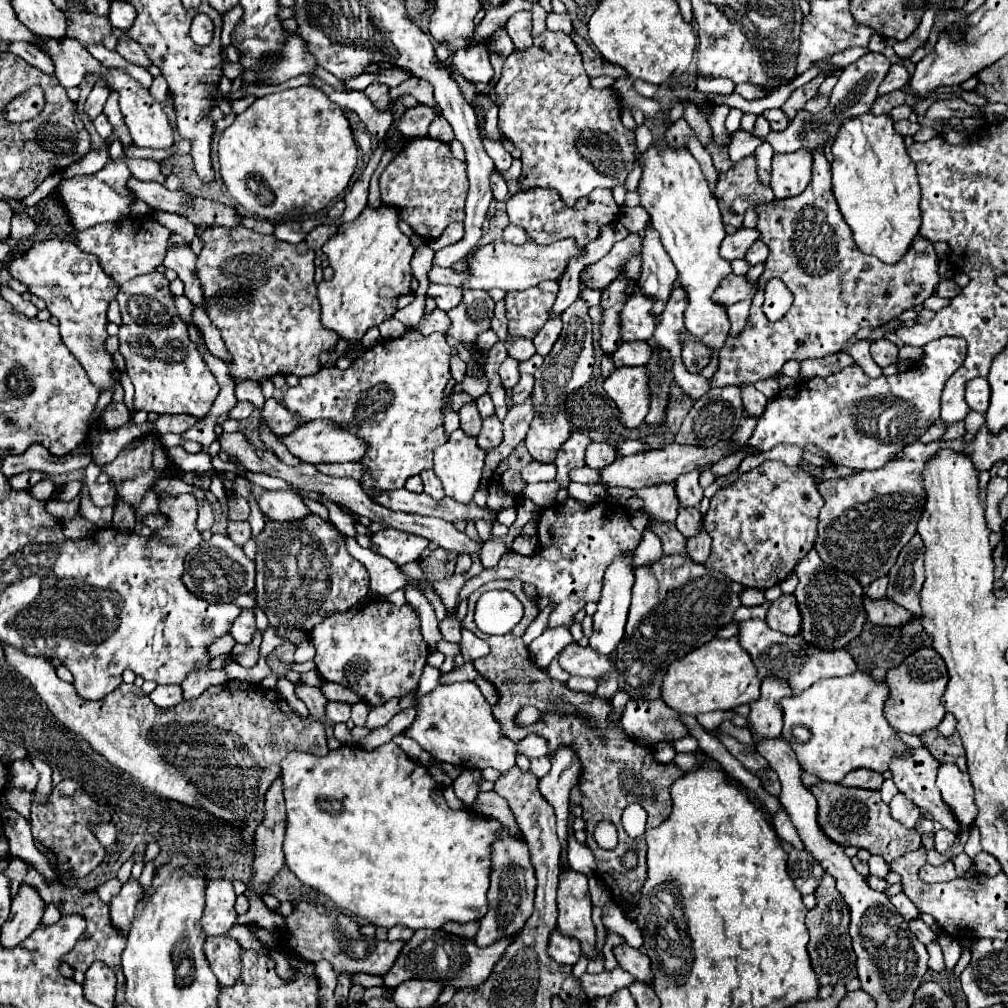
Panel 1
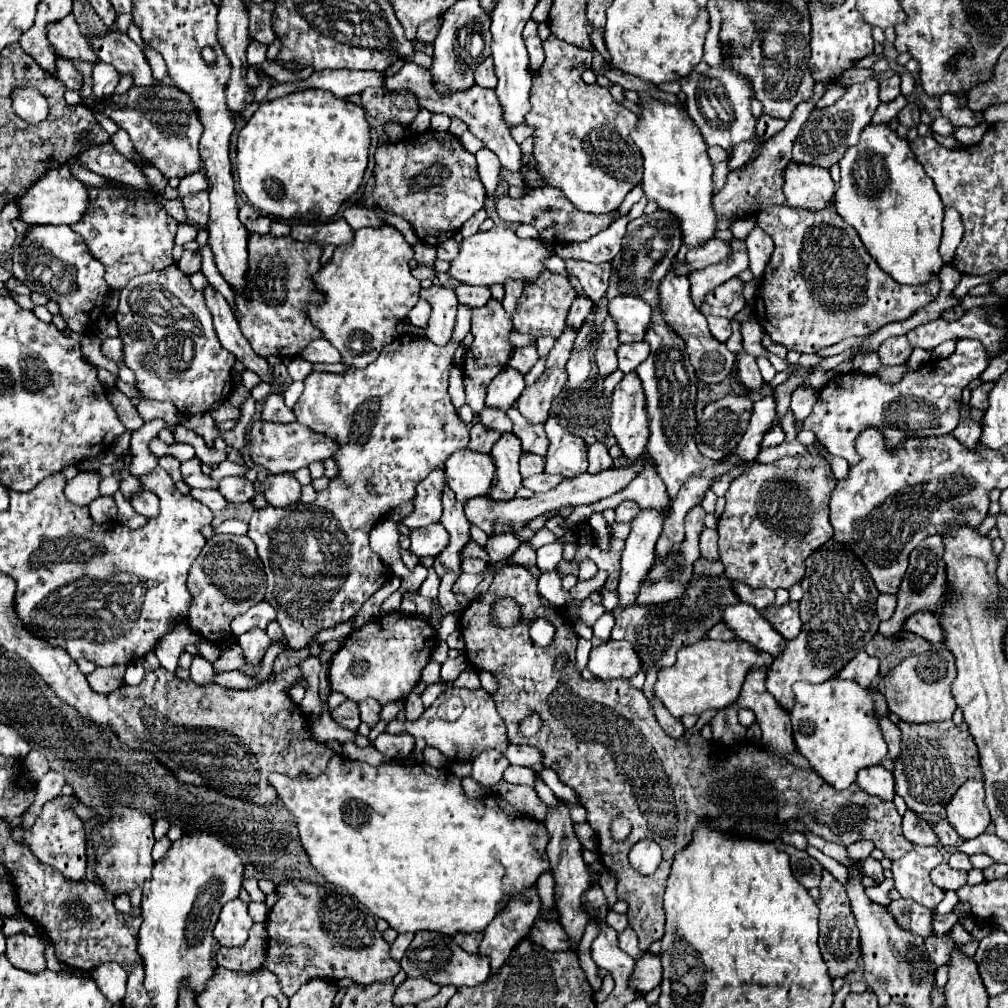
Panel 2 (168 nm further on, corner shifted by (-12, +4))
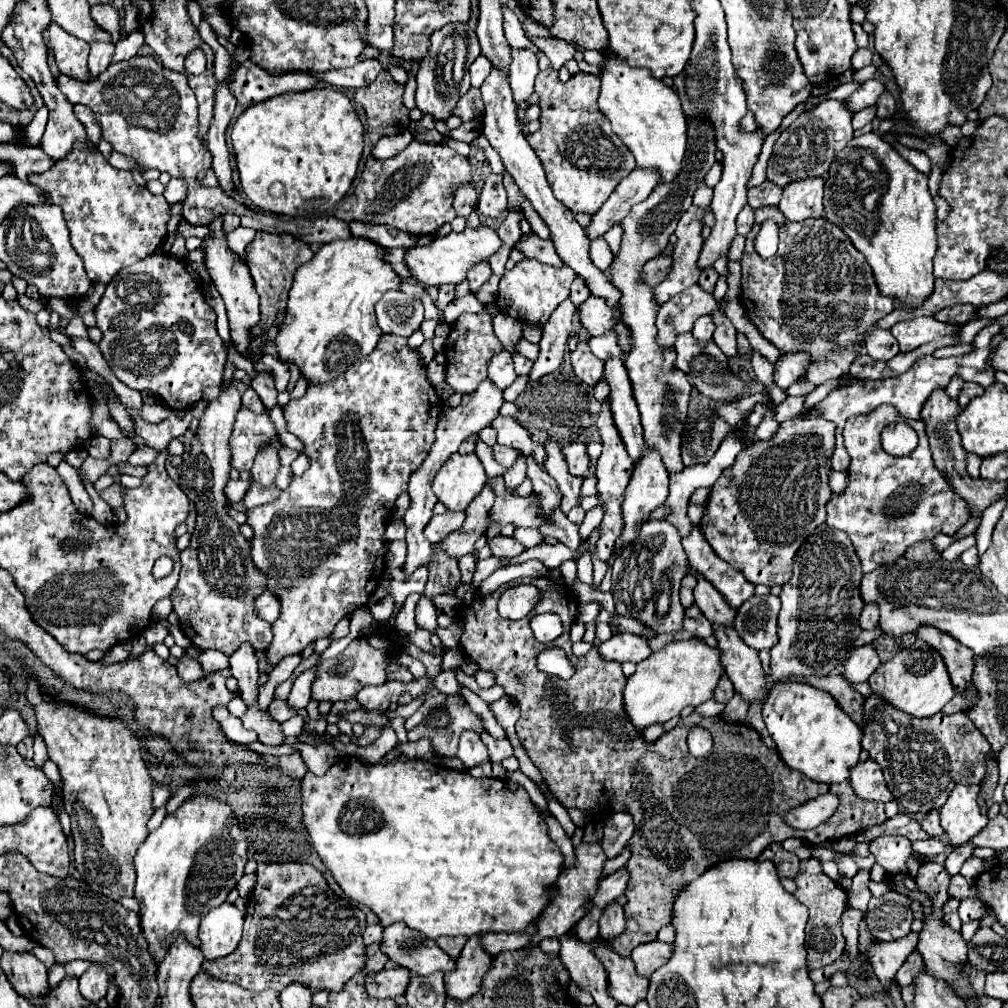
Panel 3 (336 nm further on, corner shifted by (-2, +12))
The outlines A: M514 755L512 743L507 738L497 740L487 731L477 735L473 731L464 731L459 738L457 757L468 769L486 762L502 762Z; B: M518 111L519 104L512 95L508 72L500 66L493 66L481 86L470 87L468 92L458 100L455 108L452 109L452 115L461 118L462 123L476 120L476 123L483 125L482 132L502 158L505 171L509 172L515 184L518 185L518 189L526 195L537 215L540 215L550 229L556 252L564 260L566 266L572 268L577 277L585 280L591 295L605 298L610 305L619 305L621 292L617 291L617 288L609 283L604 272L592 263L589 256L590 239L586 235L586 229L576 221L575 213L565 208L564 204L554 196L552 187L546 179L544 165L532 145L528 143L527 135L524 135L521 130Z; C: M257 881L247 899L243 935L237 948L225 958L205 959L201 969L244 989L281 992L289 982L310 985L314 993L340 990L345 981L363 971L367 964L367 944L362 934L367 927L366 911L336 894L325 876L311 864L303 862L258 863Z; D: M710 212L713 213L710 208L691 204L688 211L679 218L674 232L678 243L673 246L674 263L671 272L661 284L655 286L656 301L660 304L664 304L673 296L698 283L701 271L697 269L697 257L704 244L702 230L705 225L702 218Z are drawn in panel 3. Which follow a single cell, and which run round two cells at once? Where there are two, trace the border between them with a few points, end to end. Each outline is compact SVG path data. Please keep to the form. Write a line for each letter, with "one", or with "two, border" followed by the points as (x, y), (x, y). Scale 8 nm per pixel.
A: two, border (481, 735), (481, 741), (487, 748), (490, 760)
B: two, border (479, 87), (484, 107), (482, 109), (482, 123)
C: one
D: one

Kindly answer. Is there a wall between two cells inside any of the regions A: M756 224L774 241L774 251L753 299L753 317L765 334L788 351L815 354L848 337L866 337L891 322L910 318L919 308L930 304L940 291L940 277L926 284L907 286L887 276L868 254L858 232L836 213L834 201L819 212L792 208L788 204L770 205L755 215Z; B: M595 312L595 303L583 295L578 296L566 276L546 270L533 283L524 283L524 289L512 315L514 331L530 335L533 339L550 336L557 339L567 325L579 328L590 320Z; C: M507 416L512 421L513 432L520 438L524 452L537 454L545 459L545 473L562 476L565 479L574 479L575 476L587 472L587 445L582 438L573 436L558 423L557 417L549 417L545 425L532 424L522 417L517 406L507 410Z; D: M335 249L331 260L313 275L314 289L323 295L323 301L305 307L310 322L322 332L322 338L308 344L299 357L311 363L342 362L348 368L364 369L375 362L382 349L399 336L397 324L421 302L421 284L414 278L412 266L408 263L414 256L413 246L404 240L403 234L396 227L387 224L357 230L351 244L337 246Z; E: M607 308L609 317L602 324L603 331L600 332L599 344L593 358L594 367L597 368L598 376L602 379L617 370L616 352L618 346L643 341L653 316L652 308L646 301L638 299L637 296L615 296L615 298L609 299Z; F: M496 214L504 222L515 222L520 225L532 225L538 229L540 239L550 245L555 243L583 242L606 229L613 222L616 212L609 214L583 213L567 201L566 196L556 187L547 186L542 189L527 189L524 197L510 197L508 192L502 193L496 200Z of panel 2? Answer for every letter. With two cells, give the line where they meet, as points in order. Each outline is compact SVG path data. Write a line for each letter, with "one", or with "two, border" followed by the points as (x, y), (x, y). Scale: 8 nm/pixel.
A: one
B: two, border (577, 295), (567, 311), (567, 324)
C: two, border (545, 425), (544, 431), (549, 440), (545, 458)
D: two, border (322, 338), (339, 353), (340, 361)
E: two, border (609, 317), (612, 318), (617, 330), (617, 339), (621, 343)
F: one

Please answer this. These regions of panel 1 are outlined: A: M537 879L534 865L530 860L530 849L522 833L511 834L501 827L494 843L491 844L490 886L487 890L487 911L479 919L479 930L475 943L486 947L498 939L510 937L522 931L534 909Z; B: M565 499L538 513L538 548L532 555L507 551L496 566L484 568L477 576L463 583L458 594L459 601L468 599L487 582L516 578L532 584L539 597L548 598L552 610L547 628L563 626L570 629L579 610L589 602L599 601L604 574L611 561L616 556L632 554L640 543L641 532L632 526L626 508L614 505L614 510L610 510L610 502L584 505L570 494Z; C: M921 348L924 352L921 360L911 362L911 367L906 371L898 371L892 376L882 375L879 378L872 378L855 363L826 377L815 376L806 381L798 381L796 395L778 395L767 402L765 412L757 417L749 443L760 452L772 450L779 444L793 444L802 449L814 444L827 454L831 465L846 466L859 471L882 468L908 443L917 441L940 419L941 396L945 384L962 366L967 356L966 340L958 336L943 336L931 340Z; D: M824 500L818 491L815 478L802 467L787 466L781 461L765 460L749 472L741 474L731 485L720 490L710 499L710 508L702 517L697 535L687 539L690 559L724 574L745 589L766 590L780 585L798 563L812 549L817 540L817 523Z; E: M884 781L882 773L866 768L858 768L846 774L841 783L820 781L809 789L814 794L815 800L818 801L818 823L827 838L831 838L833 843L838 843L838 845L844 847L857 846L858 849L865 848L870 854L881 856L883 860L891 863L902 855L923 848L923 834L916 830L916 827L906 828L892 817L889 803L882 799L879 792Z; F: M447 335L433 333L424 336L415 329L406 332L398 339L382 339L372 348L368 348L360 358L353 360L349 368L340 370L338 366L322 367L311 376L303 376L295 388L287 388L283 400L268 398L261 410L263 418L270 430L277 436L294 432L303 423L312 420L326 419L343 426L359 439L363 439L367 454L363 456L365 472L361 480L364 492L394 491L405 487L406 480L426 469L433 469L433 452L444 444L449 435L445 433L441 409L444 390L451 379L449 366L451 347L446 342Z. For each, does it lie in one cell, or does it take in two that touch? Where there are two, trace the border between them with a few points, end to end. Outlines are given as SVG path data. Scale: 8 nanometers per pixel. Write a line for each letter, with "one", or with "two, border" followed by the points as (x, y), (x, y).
A: one
B: one
C: one
D: two, border (703, 522), (710, 539), (709, 553), (703, 562)
E: two, border (841, 784), (871, 788), (878, 791)
F: two, border (282, 401), (298, 416), (302, 423)

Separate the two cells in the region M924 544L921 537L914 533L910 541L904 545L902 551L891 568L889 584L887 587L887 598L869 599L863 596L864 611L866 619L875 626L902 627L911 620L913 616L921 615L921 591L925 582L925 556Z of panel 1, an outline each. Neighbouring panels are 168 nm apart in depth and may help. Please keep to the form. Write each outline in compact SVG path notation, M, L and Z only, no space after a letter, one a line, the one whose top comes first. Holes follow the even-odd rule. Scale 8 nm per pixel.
M914 533L891 568L887 599L906 609L913 616L921 615L921 591L925 582L924 544Z
M865 595L863 605L867 621L875 626L902 627L913 617L909 611L887 598L869 599Z

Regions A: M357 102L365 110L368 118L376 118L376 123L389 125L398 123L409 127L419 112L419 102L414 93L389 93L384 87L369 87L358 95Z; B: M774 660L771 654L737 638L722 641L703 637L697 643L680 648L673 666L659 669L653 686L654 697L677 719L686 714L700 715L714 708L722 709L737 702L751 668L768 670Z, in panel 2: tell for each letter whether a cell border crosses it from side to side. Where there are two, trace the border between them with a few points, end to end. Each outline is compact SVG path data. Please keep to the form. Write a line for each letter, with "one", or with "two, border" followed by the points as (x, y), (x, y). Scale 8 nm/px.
A: one
B: one

